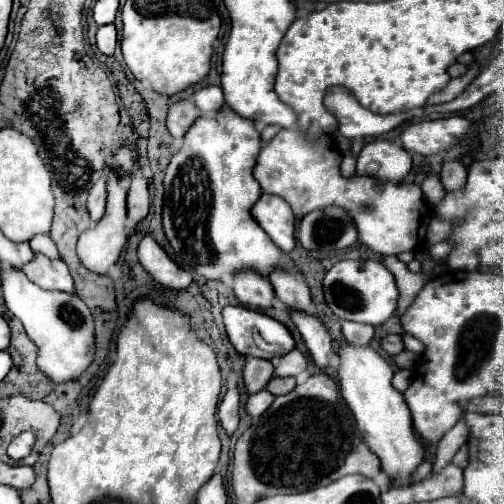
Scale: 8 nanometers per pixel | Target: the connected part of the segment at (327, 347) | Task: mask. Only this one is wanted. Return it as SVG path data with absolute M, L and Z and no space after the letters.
M293 311L291 319L309 349L311 361L319 369L327 369L335 357L335 351L333 351L333 339L331 339L327 327L323 325L323 321L317 319L315 315L309 315L303 311Z

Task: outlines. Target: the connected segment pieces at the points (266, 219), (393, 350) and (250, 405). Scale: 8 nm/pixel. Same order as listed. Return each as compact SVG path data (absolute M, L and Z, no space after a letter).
M263 193L253 205L253 217L271 237L271 241L285 253L291 253L295 239L295 213L289 209L289 203L283 197Z
M387 335L381 343L381 347L389 353L389 355L399 355L405 351L405 345L403 345L403 339L401 335Z
M259 391L255 395L249 395L247 403L245 403L245 411L251 415L251 417L259 417L271 403L273 403L273 395L269 391Z

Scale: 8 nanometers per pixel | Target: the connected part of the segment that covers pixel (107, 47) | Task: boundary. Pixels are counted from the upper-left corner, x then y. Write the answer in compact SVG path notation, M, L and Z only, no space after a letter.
M109 23L109 25L101 25L99 31L97 31L97 47L99 47L99 51L105 53L105 55L113 55L115 45L117 45L115 25L113 25L113 23Z

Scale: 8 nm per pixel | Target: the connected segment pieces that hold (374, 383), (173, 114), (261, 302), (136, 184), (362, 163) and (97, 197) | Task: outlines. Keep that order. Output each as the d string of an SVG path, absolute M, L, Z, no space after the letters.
M349 341L339 343L339 389L355 415L357 429L369 449L381 459L383 471L389 477L403 479L407 483L413 469L423 461L425 447L411 427L411 413L405 399L391 385L391 379L391 365L373 347L349 345Z
M191 101L175 103L169 107L167 129L171 131L171 135L175 139L183 139L185 133L189 131L189 125L193 125L193 121L197 121L197 117L201 117L201 111Z
M241 271L235 275L235 295L243 305L255 309L269 309L275 301L273 285L269 285L269 279L253 271Z
M135 177L127 195L127 217L131 223L141 223L149 213L149 185L145 177Z
M391 141L367 143L357 159L357 175L399 183L411 169L411 155Z
M99 179L99 181L93 185L93 189L91 189L91 193L89 193L89 199L87 199L87 211L89 211L93 223L97 223L97 221L103 217L105 197L107 197L107 193L105 193L105 179Z

